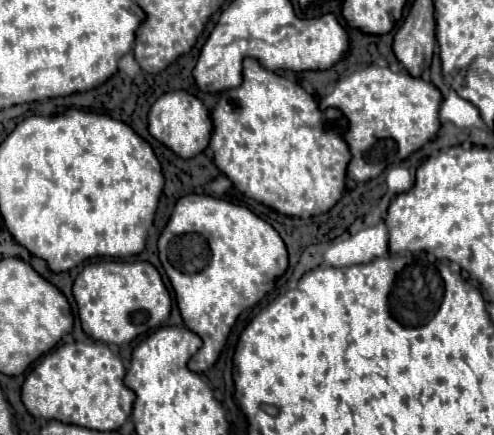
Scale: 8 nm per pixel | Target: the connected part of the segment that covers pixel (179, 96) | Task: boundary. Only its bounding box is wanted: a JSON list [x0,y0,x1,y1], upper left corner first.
[147,91,211,159]

